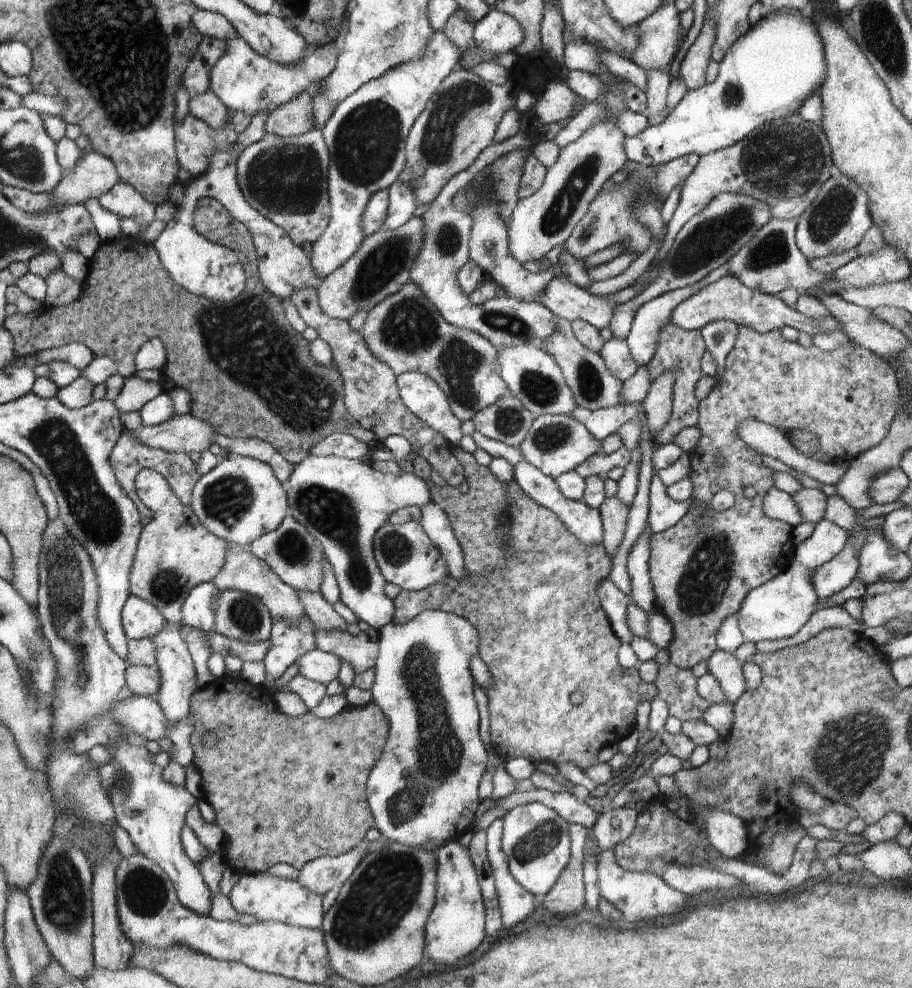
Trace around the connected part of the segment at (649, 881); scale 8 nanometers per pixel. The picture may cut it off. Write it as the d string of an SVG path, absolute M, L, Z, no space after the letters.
M613 850L601 852L597 860L597 886L602 899L612 904L626 920L644 920L664 914L674 914L682 910L684 898L682 892L674 890L654 872L627 872L620 868Z

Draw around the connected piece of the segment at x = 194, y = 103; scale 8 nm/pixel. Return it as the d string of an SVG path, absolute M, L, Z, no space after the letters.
M210 90L190 99L189 105L190 112L195 118L201 119L215 130L226 129L227 121L231 120L226 106Z

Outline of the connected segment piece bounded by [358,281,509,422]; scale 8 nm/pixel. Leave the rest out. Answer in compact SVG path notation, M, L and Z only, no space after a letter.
M409 281L398 293L386 298L368 312L365 324L358 330L375 360L386 364L396 377L409 371L419 371L432 378L446 394L451 412L458 421L471 419L484 408L494 405L503 395L509 394L497 366L497 348L476 332L449 324L422 292Z

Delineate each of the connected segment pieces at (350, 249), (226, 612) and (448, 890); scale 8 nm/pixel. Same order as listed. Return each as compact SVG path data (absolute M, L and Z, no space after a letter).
M435 31L429 39L429 50L418 61L392 68L382 77L369 81L357 92L342 100L332 117L326 122L321 134L328 148L329 166L327 169L328 199L331 216L326 231L312 243L309 262L316 277L324 279L349 260L365 240L361 219L368 200L380 190L388 189L398 180L405 166L405 143L418 116L426 109L427 103L438 91L442 82L454 71L462 59L464 49L460 49L443 31Z
M221 589L216 605L213 632L246 643L271 638L273 619L260 598L238 590Z
M459 840L448 841L435 852L437 857L436 905L426 924L426 952L444 966L458 962L474 952L486 938L486 908L480 891L478 874L469 848Z

